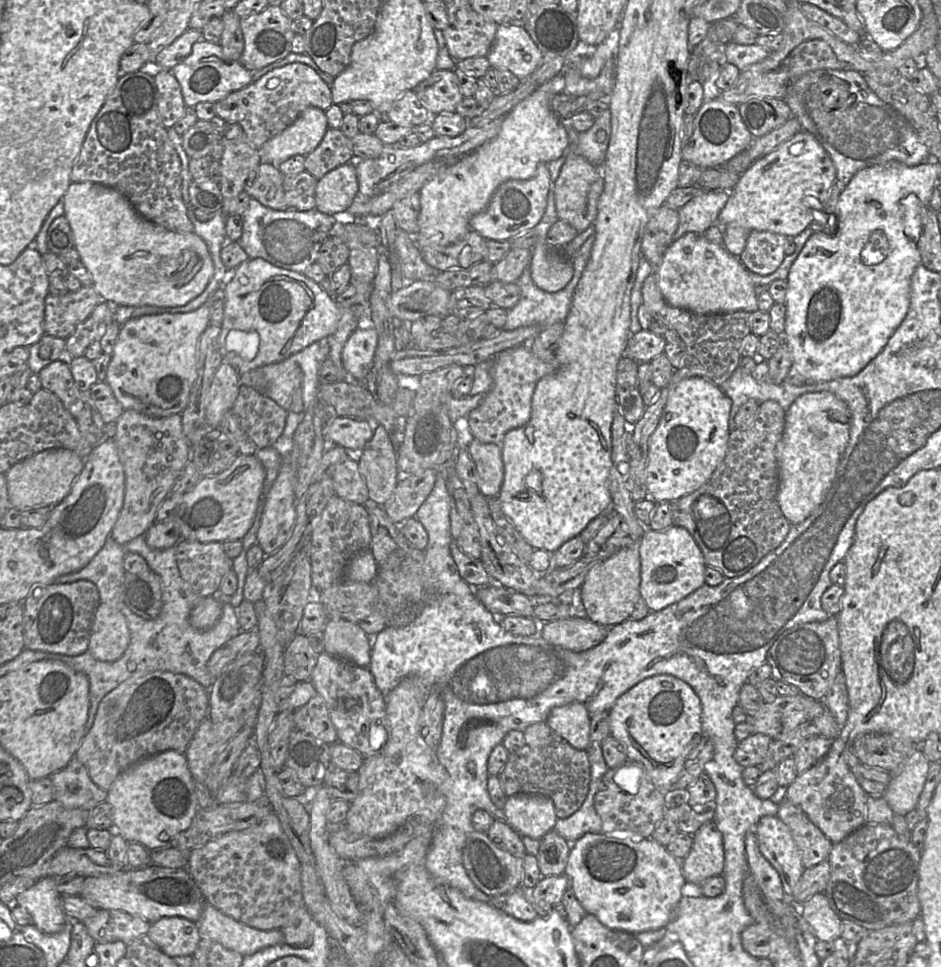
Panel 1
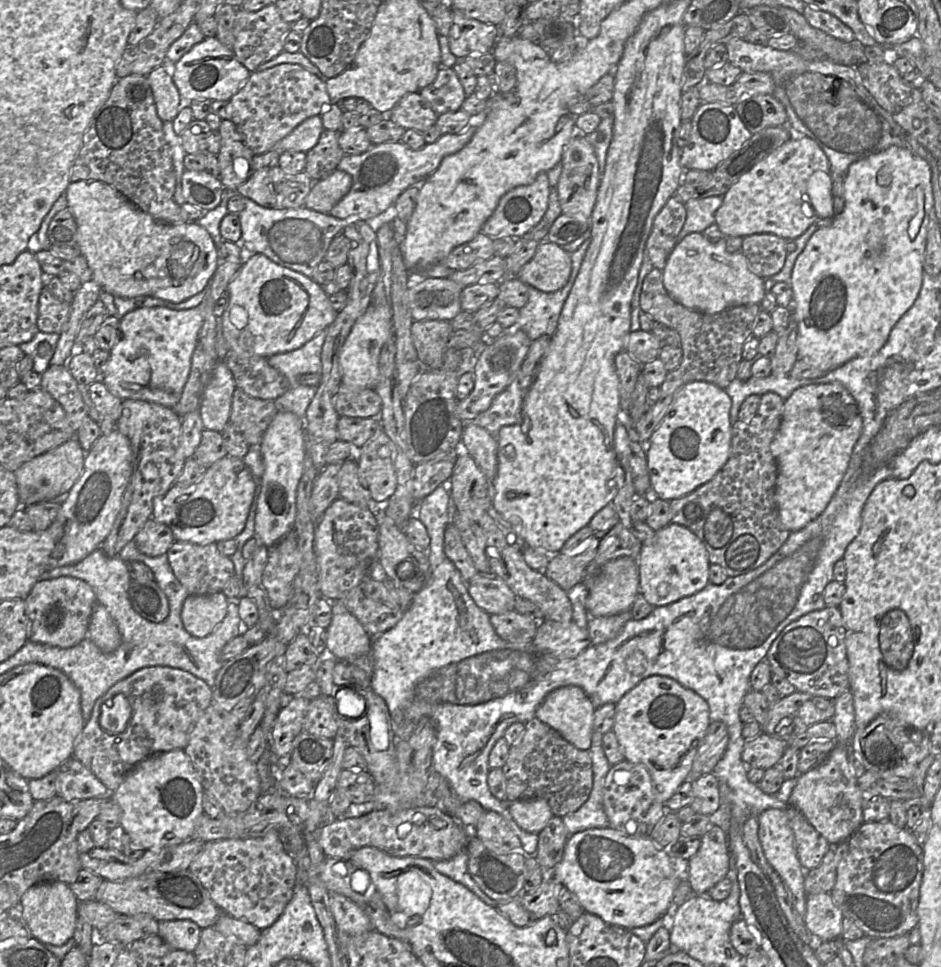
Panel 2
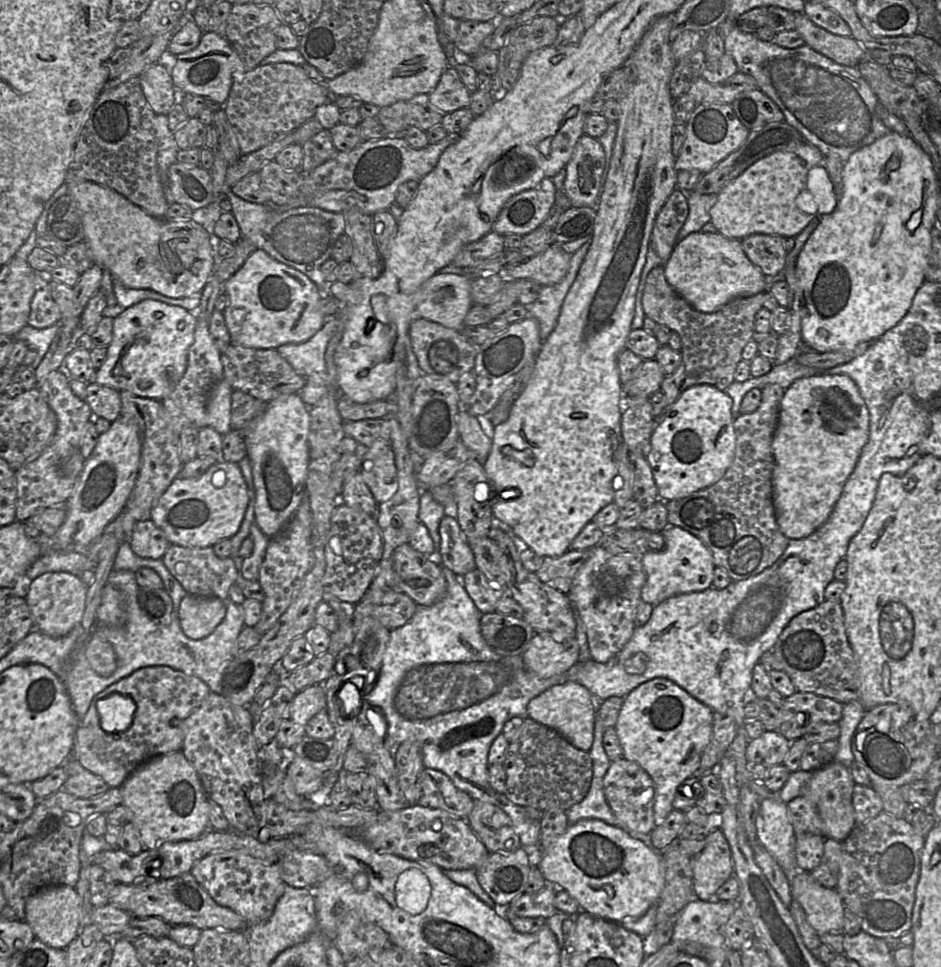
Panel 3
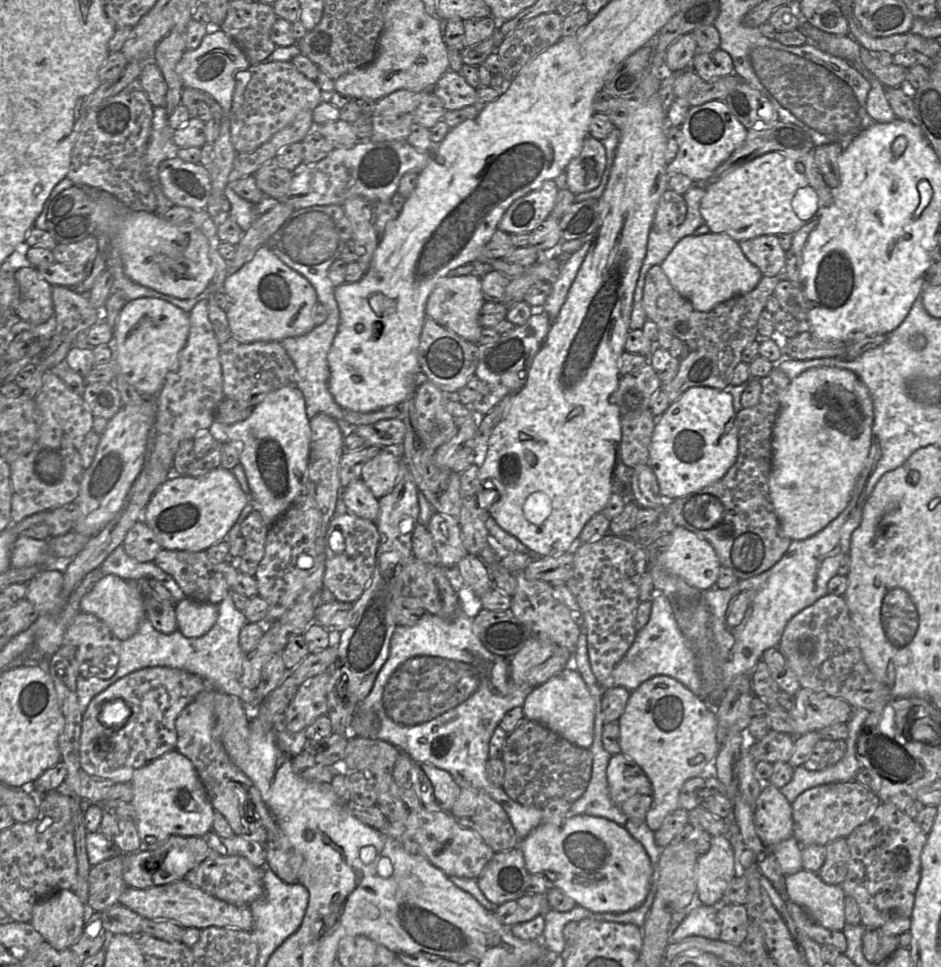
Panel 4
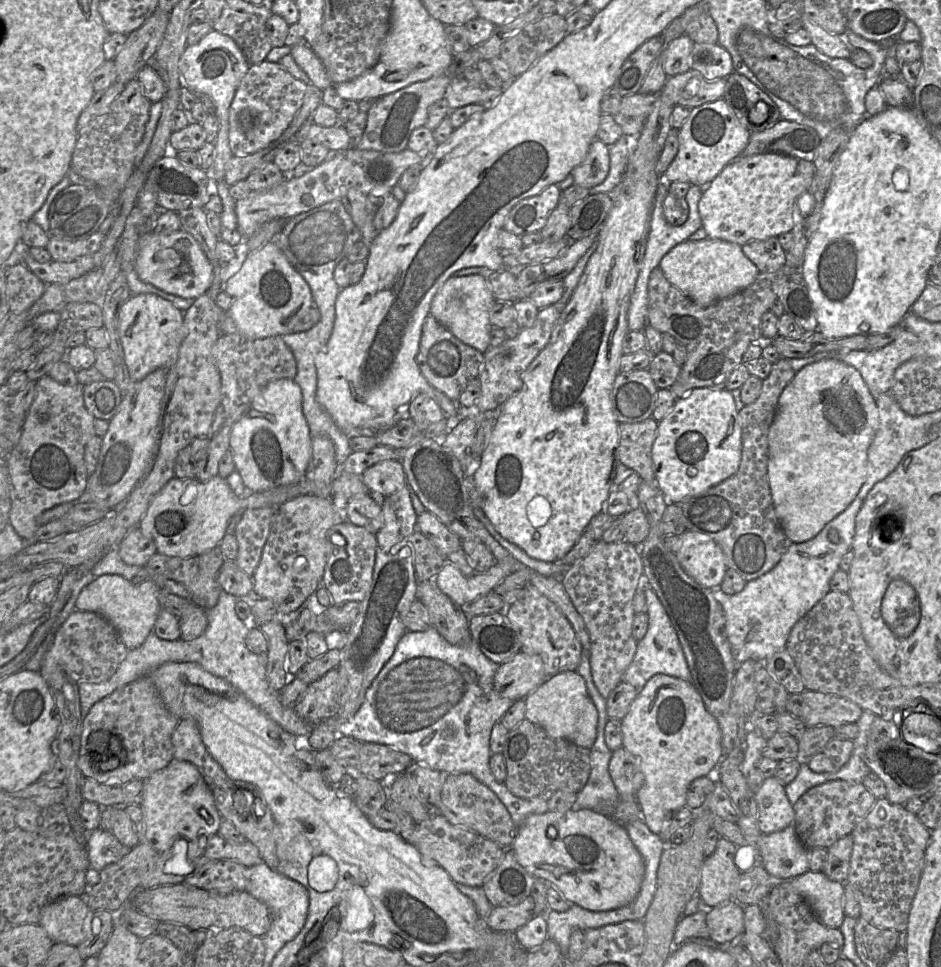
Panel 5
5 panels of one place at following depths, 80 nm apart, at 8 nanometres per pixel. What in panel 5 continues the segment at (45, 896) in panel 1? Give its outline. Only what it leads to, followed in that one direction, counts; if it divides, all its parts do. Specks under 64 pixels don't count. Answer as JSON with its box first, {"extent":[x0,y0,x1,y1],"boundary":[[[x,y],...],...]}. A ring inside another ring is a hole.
{"extent":[38,896,88,947],"boundary":[[[64,896],[43,908],[38,924],[54,943],[77,947],[84,940],[83,924],[88,912],[85,897]]]}

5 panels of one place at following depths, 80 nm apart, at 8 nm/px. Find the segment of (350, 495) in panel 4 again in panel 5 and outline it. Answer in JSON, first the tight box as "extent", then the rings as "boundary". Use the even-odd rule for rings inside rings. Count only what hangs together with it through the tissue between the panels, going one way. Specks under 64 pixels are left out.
{"extent":[347,494,383,534],"boundary":[[[356,494],[347,505],[347,520],[377,534],[383,526],[383,511],[370,494]]]}

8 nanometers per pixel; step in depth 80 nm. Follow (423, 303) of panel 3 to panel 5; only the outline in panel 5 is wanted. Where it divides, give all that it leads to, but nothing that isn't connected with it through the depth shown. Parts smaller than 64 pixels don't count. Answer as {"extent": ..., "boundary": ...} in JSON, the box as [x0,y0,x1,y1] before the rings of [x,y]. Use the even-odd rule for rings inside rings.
{"extent":[430,275,495,353],"boundary":[[[483,275],[451,276],[434,296],[430,315],[465,344],[485,353],[490,345],[490,310],[495,303],[488,280]]]}

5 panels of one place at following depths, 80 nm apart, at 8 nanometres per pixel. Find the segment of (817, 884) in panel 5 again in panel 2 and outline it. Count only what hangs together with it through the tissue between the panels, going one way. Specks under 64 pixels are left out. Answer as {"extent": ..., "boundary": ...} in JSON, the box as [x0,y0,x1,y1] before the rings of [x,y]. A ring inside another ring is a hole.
{"extent":[804,893,843,942],"boundary":[[[830,893],[807,895],[804,923],[811,936],[826,942],[841,938],[843,917]]]}

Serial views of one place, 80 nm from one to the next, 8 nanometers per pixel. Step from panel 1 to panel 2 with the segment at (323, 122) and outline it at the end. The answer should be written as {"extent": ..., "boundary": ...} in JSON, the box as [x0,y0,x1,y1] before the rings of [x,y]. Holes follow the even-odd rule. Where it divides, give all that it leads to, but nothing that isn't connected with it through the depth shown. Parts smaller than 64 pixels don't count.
{"extent":[272,115,324,153],"boundary":[[[320,115],[309,117],[286,137],[278,141],[272,149],[278,153],[285,151],[306,153],[317,144],[323,130],[324,127]]]}

